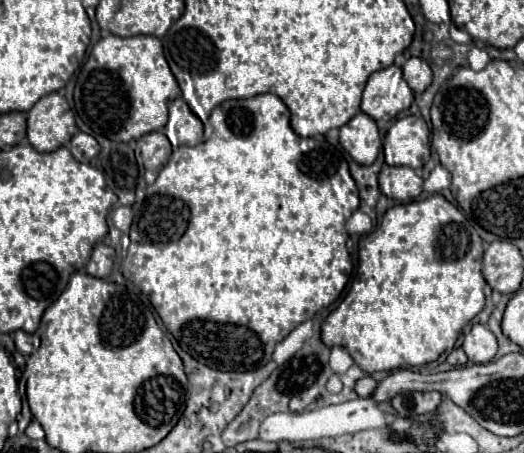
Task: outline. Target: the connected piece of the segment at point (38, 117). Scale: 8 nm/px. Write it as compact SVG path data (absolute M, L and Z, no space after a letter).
M59 93L41 97L27 113L27 139L37 151L55 151L78 132L74 112Z

